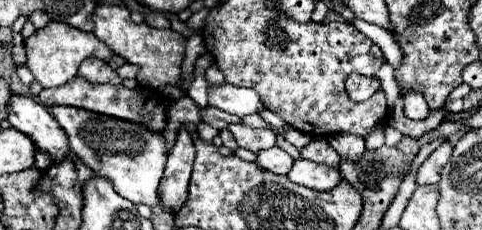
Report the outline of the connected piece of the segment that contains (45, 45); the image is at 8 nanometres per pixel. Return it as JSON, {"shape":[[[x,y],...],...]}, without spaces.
{"shape":[[[49,21],[43,29],[37,29],[29,39],[25,39],[25,49],[27,49],[25,65],[31,69],[35,81],[39,81],[43,87],[61,87],[67,81],[71,81],[77,75],[79,65],[87,57],[97,57],[103,61],[113,57],[111,49],[105,47],[105,43],[101,43],[93,33],[77,31],[67,23],[55,23],[55,21]]]}

